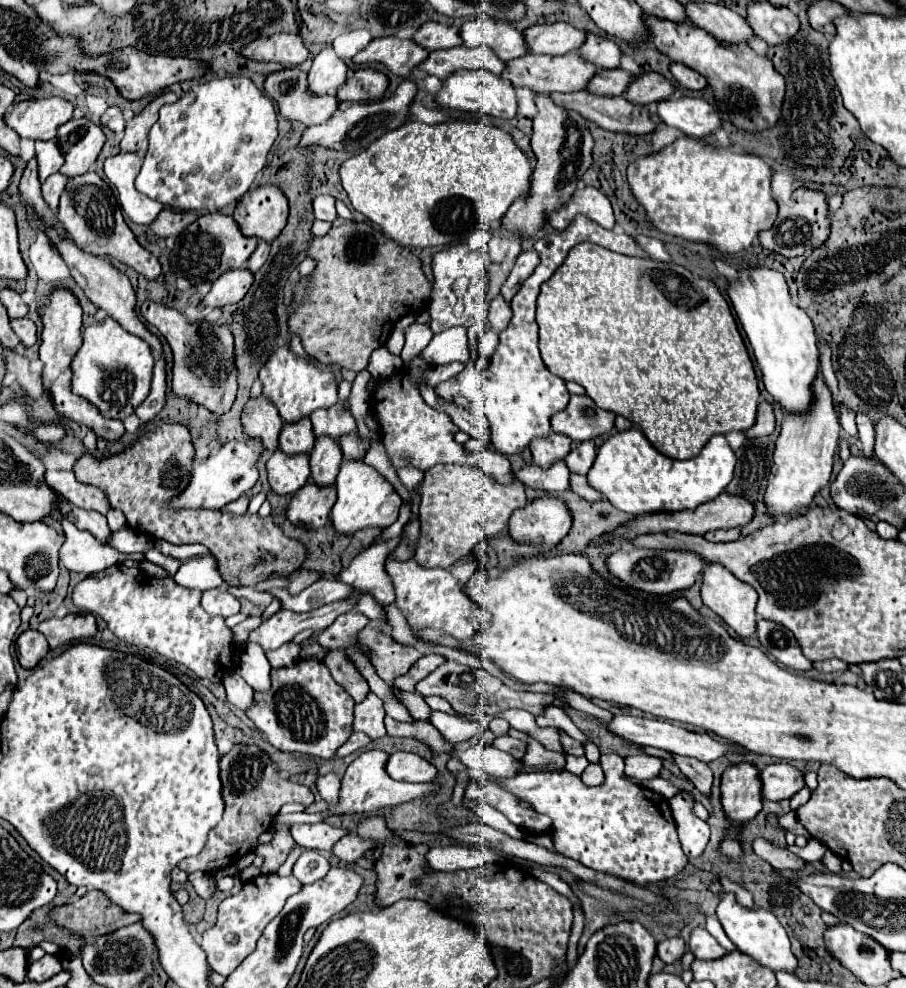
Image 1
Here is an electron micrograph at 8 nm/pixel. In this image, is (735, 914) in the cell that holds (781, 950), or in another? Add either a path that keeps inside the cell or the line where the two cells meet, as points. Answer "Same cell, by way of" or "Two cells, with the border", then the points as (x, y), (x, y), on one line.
Same cell, by way of (768, 945), (740, 928)

